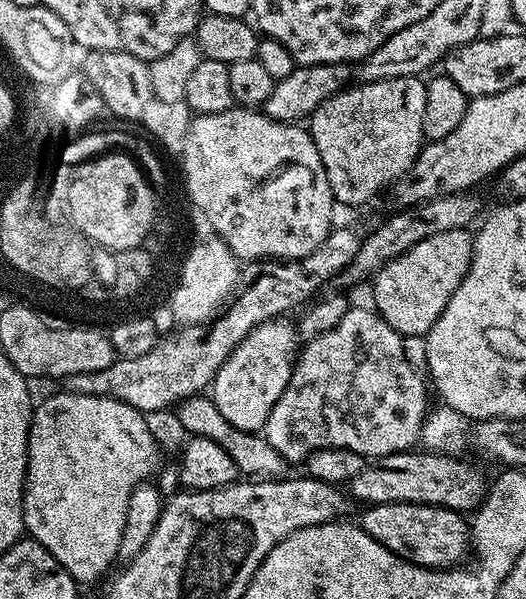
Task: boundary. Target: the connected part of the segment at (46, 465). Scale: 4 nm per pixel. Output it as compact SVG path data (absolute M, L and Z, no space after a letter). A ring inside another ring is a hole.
M63 391L50 394L41 405L39 402L32 410L32 426L28 432L28 474L24 480L24 528L27 536L42 543L42 547L46 547L46 551L50 551L50 555L54 555L54 559L58 559L58 563L62 563L62 567L66 567L66 571L78 583L96 581L111 565L117 564L122 527L126 523L126 503L130 503L130 495L136 490L136 486L147 482L161 468L160 449L156 446L156 437L152 434L148 421L149 418L145 414L118 399Z

